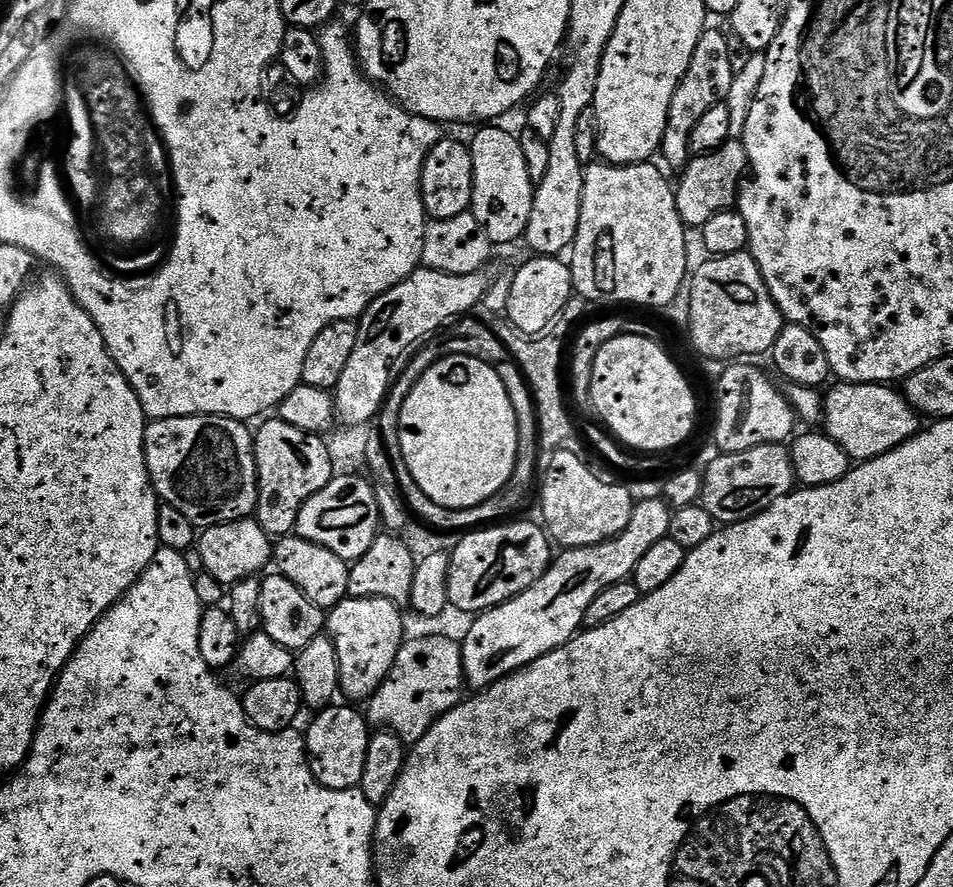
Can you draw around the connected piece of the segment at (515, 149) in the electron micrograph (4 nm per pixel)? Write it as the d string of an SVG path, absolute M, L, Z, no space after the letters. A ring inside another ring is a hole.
M500 126L481 127L479 129L481 132L470 140L474 162L474 186L470 210L474 218L478 218L482 230L486 230L493 245L500 246L500 244L512 244L523 237L530 222L534 185L530 178L530 170L526 170L526 157L522 154L519 139L496 127Z

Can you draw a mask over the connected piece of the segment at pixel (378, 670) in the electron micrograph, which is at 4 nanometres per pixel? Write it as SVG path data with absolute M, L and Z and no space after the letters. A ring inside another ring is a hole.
M357 596L335 604L326 616L326 634L334 642L338 654L338 678L340 692L348 695L352 700L367 701L375 694L382 682L390 674L394 666L394 658L398 658L398 650L404 645L404 620L400 617L401 609L386 598L377 596Z

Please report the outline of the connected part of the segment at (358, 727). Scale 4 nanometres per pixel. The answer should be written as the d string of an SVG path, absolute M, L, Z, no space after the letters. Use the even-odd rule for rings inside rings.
M329 706L313 715L316 717L306 731L308 765L312 767L313 778L322 786L330 790L346 790L357 787L362 778L362 770L366 767L370 724L363 711L336 707Z

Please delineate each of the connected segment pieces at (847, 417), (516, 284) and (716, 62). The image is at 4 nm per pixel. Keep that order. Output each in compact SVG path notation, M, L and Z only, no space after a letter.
M847 382L837 383L837 388L829 387L824 396L824 419L823 431L828 433L829 438L838 442L842 450L846 450L849 461L863 462L873 460L906 442L915 436L922 427L921 417L916 409L908 404L908 400L895 387L887 384L850 384Z
M533 255L516 273L511 273L512 285L506 311L506 319L523 336L542 336L564 312L564 307L574 300L572 270L563 259L554 256Z
M709 27L698 38L698 46L694 46L694 58L690 58L690 66L686 66L686 74L678 82L678 90L674 90L674 98L670 102L670 114L666 122L666 134L662 134L659 155L664 156L668 164L683 166L688 163L692 152L692 131L698 121L714 106L727 101L730 86L736 77L736 68L732 64L732 48L728 45L729 37L718 29Z

